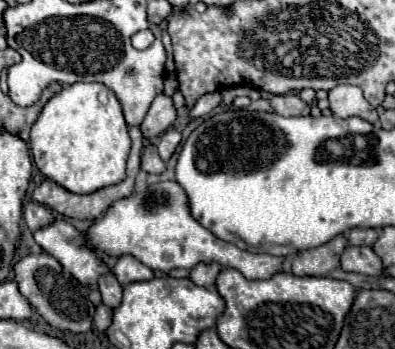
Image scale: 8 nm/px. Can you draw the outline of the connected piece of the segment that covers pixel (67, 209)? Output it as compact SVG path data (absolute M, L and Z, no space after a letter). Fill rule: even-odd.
M132 125L130 127L130 139L132 139L132 151L130 151L130 157L128 157L128 169L126 169L126 179L118 185L110 185L110 187L104 187L96 193L90 193L90 195L76 195L76 193L70 193L66 191L64 187L56 185L52 179L44 179L32 193L32 199L40 205L46 205L50 207L52 211L56 211L58 215L64 215L68 219L98 219L114 201L118 199L124 199L124 197L130 197L132 191L134 191L134 179L136 179L136 173L140 169L140 153L142 153L142 145L144 145L144 137L140 133L140 127L138 125Z

